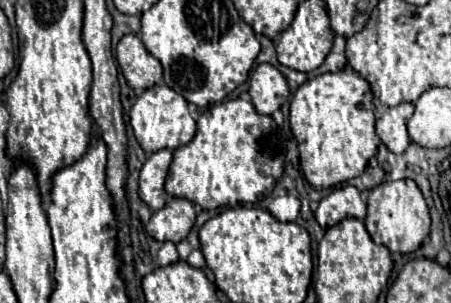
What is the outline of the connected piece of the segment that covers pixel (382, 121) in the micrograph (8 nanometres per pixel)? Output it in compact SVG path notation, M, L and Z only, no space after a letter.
M404 102L404 104L398 104L394 108L388 108L376 120L376 134L378 134L378 138L394 154L402 154L408 148L408 144L410 144L406 122L412 118L412 114L414 114L414 106Z

